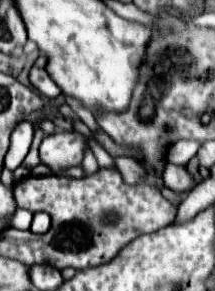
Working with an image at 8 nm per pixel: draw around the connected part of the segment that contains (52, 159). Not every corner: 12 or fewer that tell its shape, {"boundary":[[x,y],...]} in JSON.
{"boundary":[[59,131],[43,139],[41,163],[51,171],[83,161],[85,137]]}

